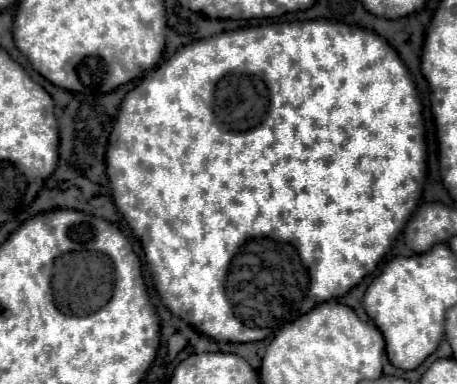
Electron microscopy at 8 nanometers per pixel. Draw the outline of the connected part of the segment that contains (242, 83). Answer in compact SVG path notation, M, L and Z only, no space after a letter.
M326 19L228 30L178 48L174 56L140 79L136 88L124 96L108 138L106 172L116 208L126 218L134 236L146 244L146 264L168 310L218 342L264 340L284 324L304 316L316 304L348 294L390 250L416 208L426 178L422 108L408 68L396 50L370 30Z

